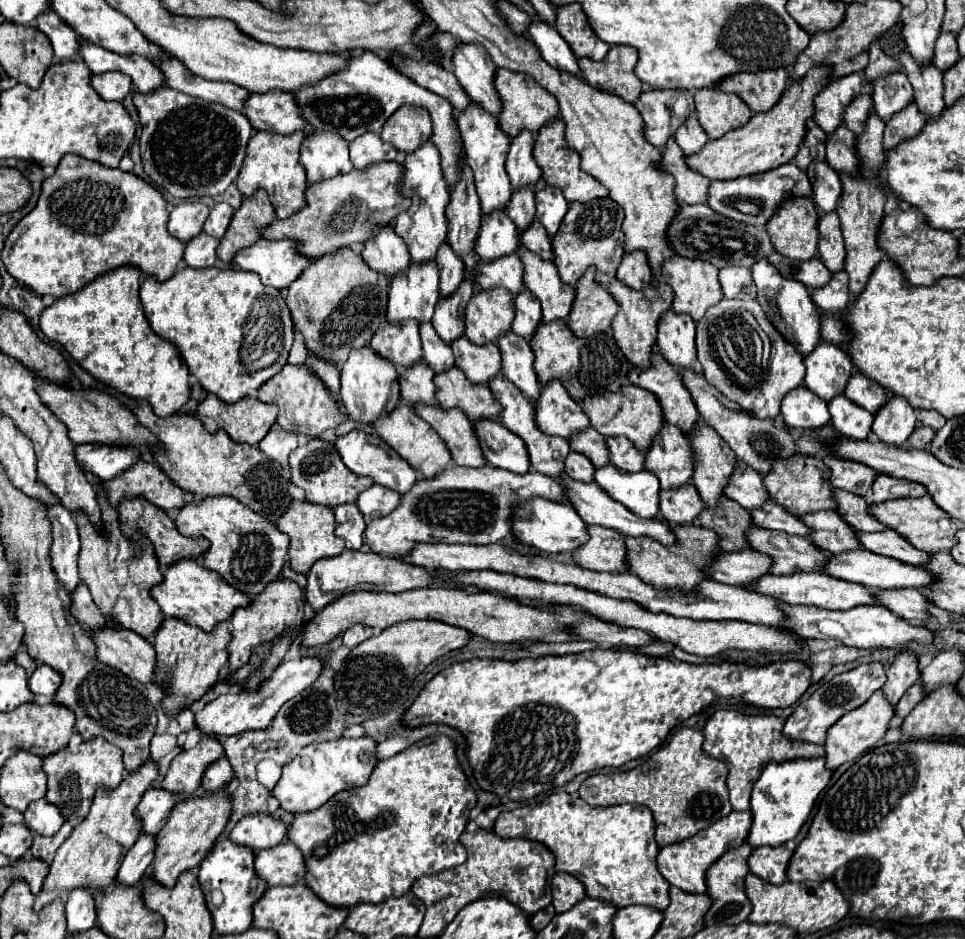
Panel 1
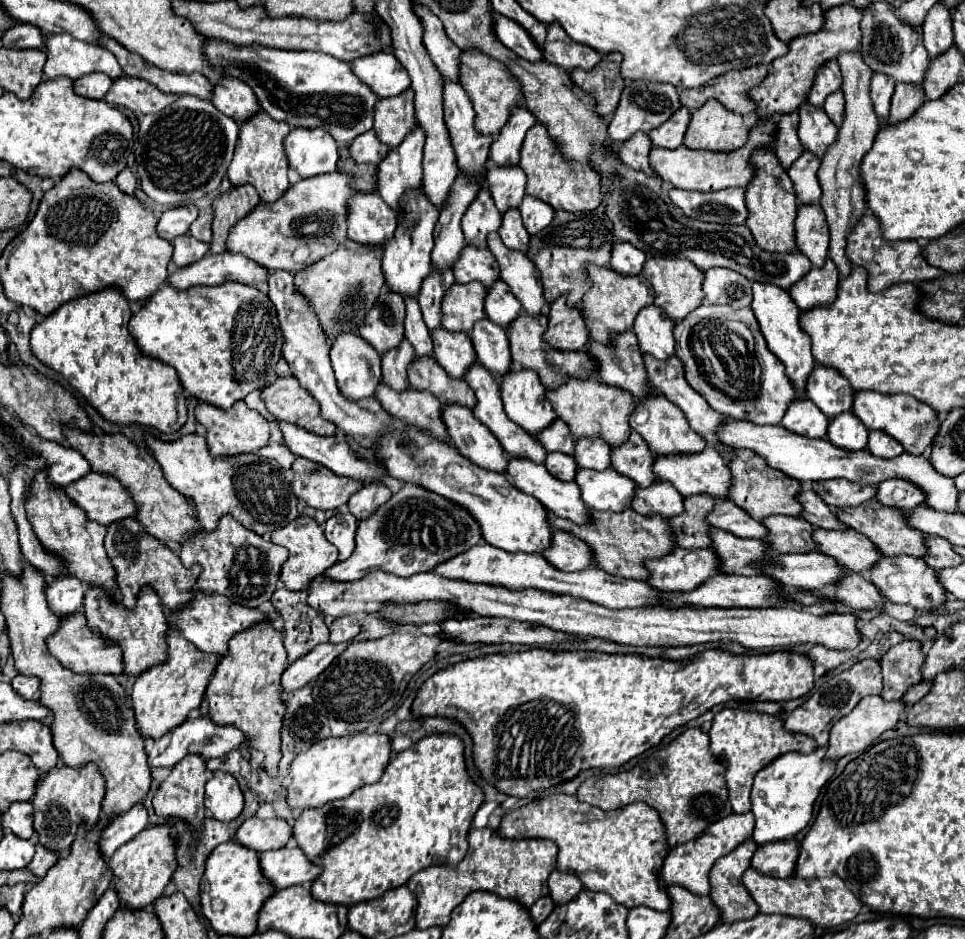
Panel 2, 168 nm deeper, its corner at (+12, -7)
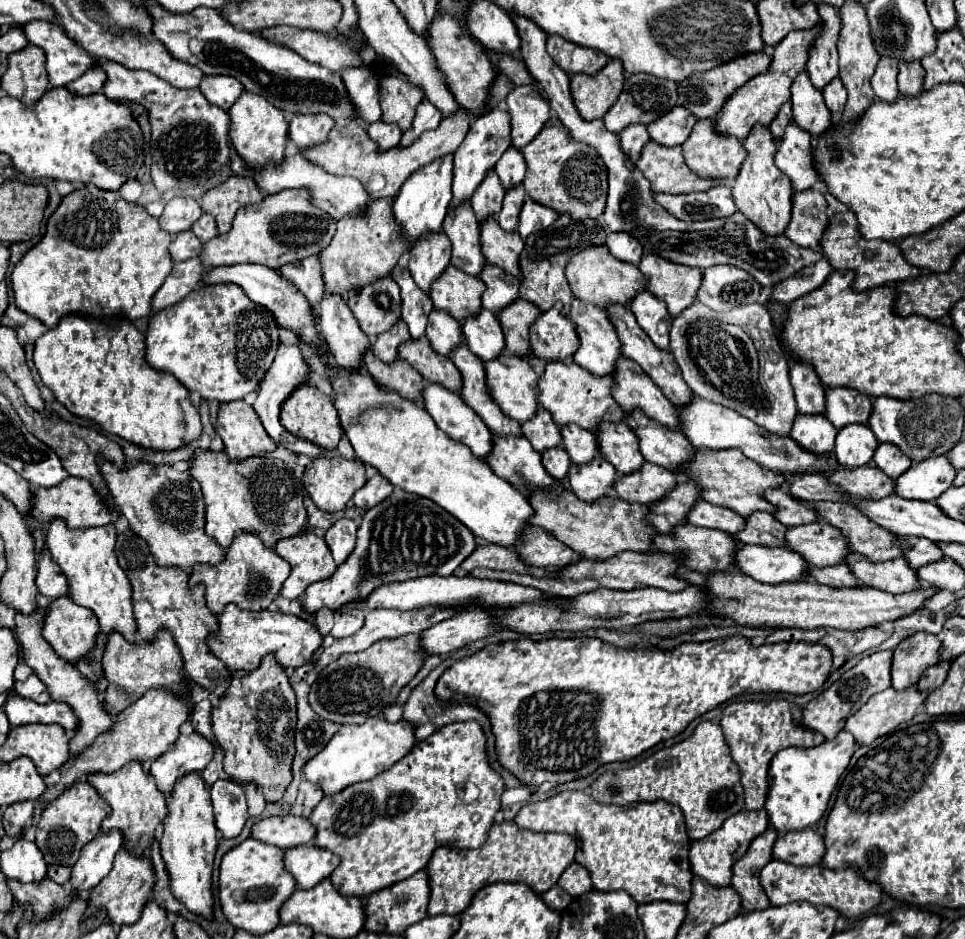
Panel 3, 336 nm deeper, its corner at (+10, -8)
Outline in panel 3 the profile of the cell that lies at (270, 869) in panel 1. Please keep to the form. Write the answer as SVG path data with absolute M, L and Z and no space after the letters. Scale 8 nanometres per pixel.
M314 843L298 845L286 851L284 865L296 877L300 889L312 889L322 879L332 875L332 871L338 867L338 855L316 847Z

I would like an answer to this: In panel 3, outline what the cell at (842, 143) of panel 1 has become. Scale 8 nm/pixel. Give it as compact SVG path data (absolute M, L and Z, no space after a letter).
M802 71L790 87L792 101L792 119L796 125L804 127L812 137L820 137L828 131L832 119L830 111L824 105L822 91L812 85L808 73Z

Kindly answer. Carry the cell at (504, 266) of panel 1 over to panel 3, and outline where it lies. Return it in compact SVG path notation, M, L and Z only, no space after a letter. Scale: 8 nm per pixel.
M470 201L464 207L456 207L452 215L446 215L442 229L452 241L450 263L468 275L480 275L486 261L480 251L480 225Z

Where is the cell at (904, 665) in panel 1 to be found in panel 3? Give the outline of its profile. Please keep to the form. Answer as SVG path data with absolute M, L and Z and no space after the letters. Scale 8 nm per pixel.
M914 633L894 649L892 687L904 689L918 683L920 675L940 661L940 637L932 633Z

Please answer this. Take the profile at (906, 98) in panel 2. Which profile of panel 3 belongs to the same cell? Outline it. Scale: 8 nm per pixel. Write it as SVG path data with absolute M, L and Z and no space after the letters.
M898 63L898 87L902 95L918 95L922 91L924 67L920 63Z

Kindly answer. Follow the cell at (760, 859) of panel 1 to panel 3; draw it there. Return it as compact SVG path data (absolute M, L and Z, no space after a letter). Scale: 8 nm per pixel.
M814 829L782 833L774 845L774 859L794 865L816 865L824 857L824 837Z

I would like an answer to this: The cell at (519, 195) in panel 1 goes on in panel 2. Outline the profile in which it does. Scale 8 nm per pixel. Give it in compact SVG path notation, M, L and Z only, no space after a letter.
M492 166L488 174L488 190L500 214L506 214L506 210L522 204L526 194L526 174L520 166Z

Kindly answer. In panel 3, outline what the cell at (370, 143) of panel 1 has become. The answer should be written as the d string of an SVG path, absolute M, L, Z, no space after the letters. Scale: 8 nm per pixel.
M376 121L376 123L368 125L368 135L370 135L372 141L378 143L380 151L386 151L386 149L392 149L392 147L396 147L400 143L402 131L394 123Z

